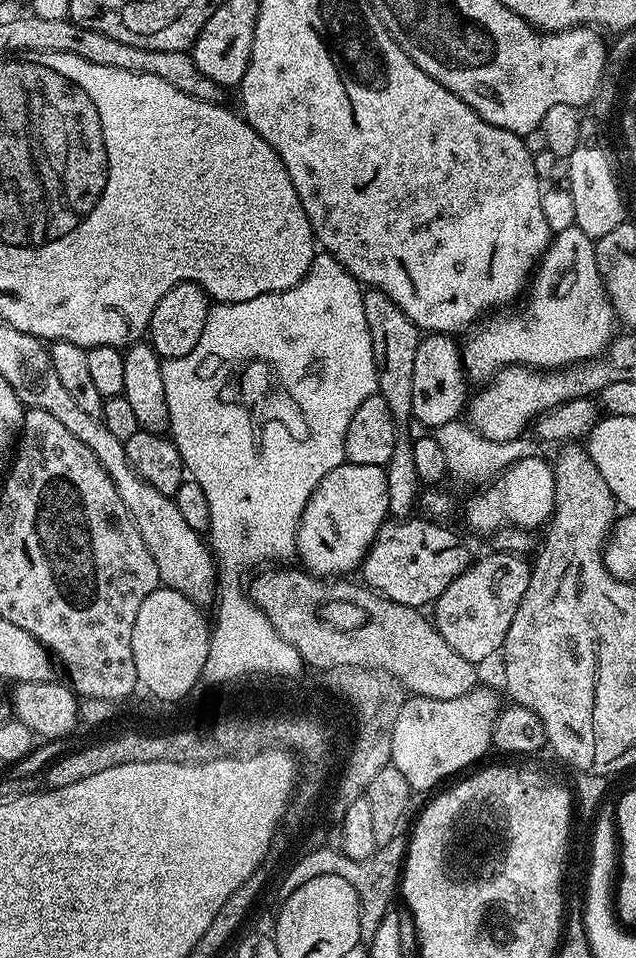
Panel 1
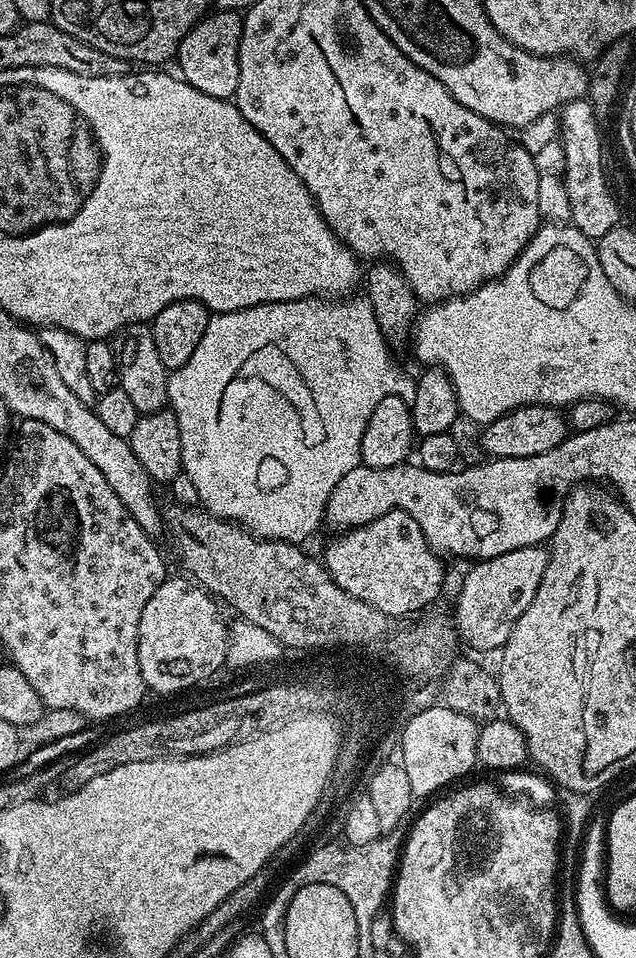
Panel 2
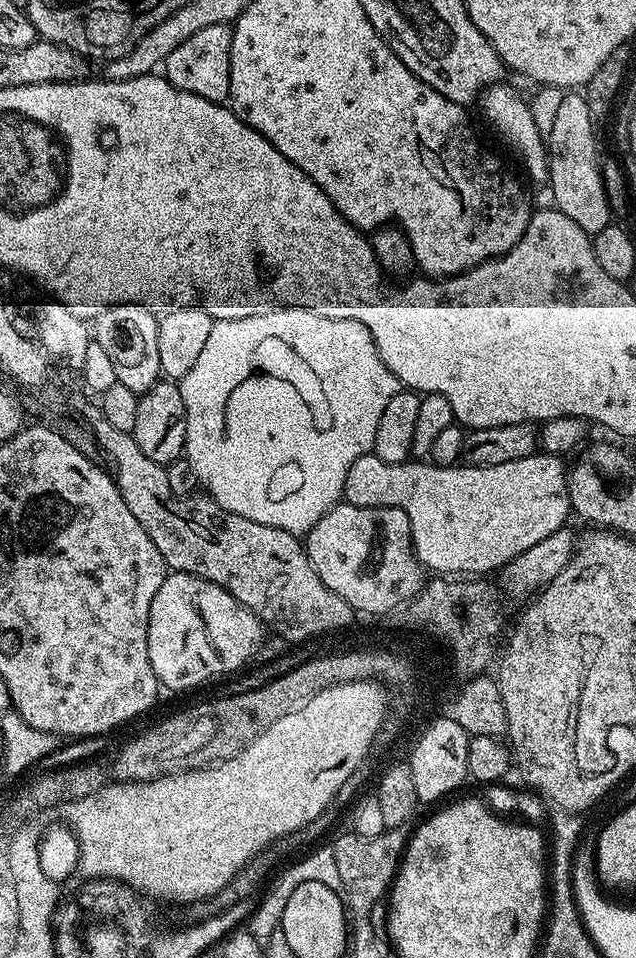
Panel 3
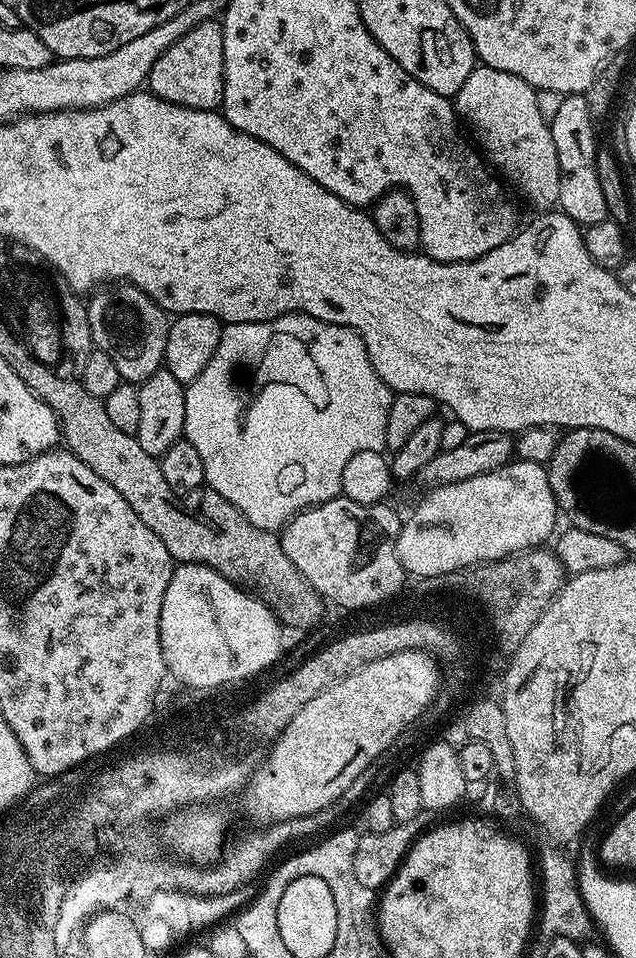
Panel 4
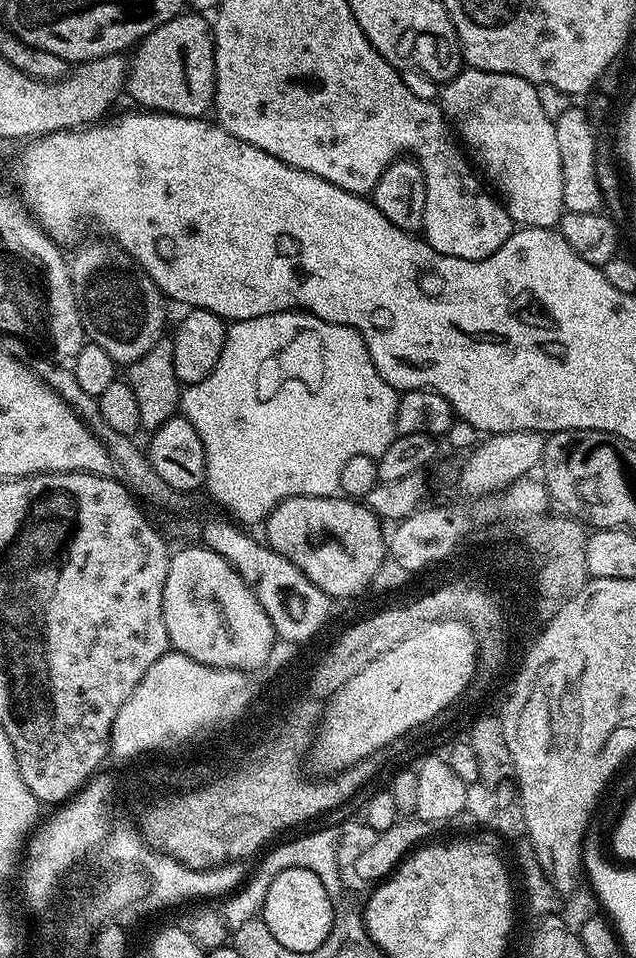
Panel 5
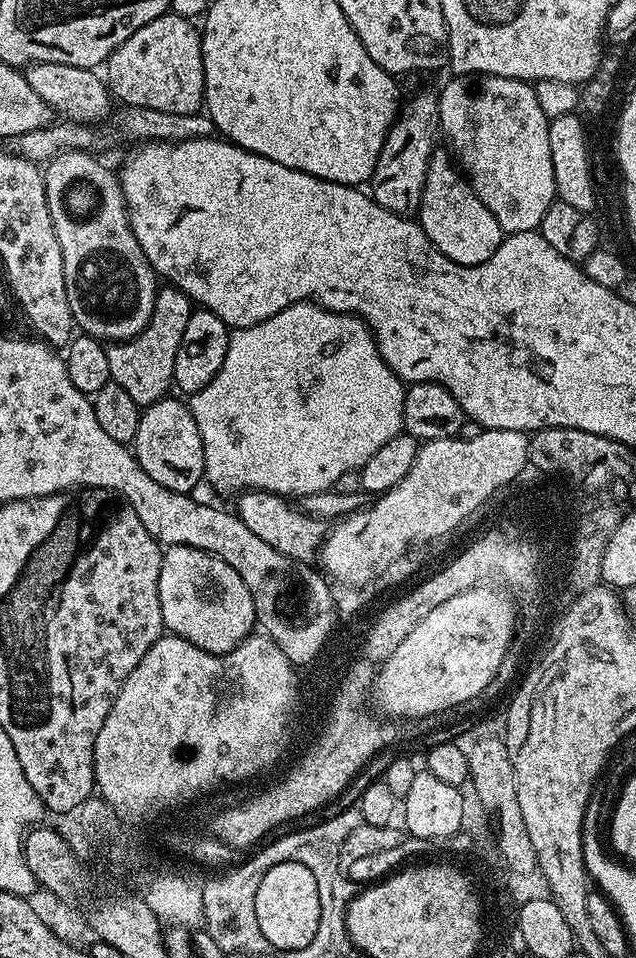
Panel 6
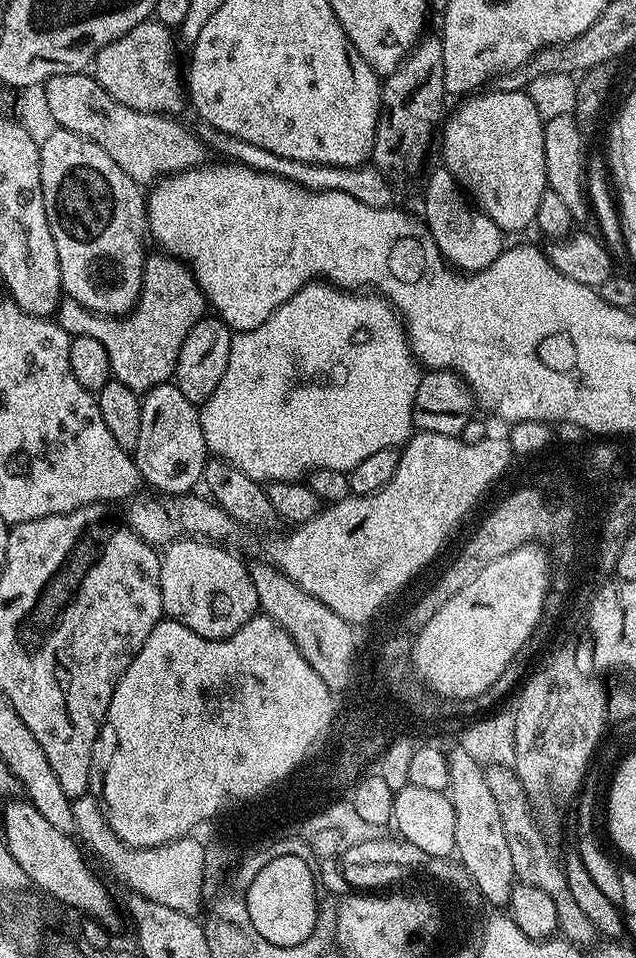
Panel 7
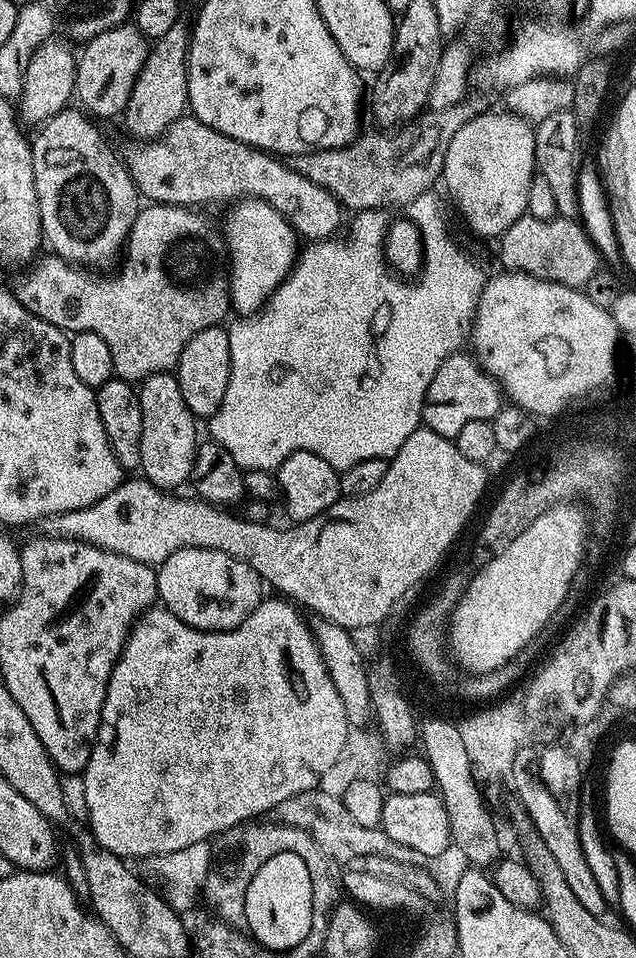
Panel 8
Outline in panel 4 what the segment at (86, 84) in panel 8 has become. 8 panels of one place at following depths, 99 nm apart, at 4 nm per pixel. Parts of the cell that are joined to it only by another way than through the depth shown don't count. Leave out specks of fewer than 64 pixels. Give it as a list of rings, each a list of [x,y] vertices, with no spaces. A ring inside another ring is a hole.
[[[219,19],[203,20],[191,28],[178,42],[170,46],[156,61],[146,81],[147,91],[172,104],[182,104],[187,108],[207,108],[216,110],[224,103],[224,25]]]

